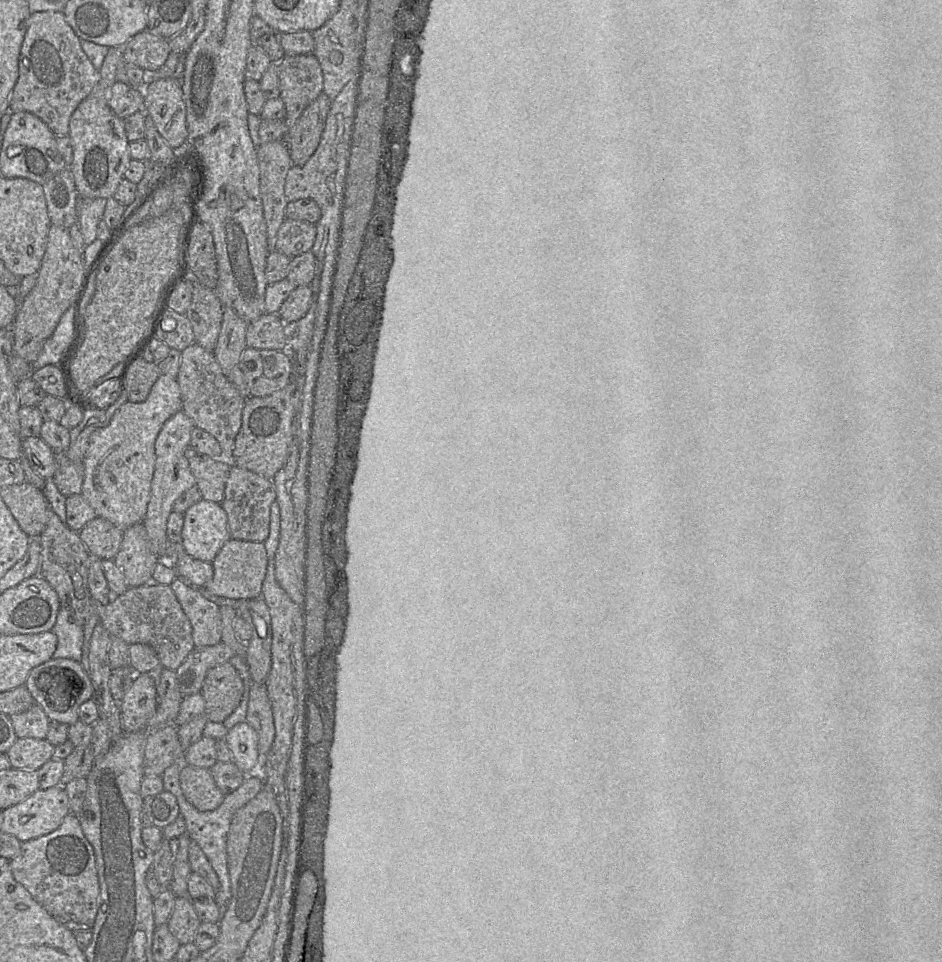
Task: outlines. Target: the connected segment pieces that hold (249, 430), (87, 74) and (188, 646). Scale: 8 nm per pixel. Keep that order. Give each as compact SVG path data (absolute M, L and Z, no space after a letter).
M296 355L295 358L292 358L291 372L290 381L282 390L276 391L265 397L251 396L246 399L242 412L242 425L235 439L235 447L230 460L239 467L271 480L285 465L295 434L295 419L300 409L301 393L305 382L306 372L306 366L299 365L299 362L296 360Z
M63 12L31 13L18 60L18 79L9 98L10 113L28 112L41 119L56 137L69 134L70 117L100 79Z
M139 586L129 588L120 596L113 596L108 604L98 605L98 613L102 624L112 637L118 637L127 644L146 644L151 646L158 655L161 666L177 670L186 657L195 648L192 637L192 625L184 613L179 601L170 586L155 587Z

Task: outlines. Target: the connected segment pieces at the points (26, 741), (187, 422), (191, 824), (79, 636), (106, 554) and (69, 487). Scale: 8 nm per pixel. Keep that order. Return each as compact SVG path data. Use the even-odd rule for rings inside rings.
M17 738L6 755L12 768L37 771L52 759L54 750L47 739Z
M181 410L164 423L155 442L155 471L151 483L151 496L142 522L152 548L159 555L160 560L165 560L166 556L167 522L174 503L185 491L196 486L196 479L185 457L185 450L190 446L191 432L194 427L193 420Z
M177 762L168 767L162 774L164 790L173 794L178 802L180 815L183 816L186 823L186 833L203 851L208 859L212 869L216 873L219 881L219 887L216 890L215 901L220 910L220 917L225 913L229 906L231 898L230 877L227 866L226 842L231 821L235 813L253 799L263 788L264 781L259 773L247 775L242 785L231 794L227 794L222 804L213 811L201 812L191 805L185 798L180 786L180 770L184 763Z
M60 607L56 622L51 630L58 639L53 658L66 658L81 662L84 643L83 627L74 622L66 609Z
M96 517L78 534L92 557L114 560L120 550L124 530L105 518Z
M56 453L56 470L52 477L59 492L68 497L82 493L84 481L83 462L71 461L66 453Z

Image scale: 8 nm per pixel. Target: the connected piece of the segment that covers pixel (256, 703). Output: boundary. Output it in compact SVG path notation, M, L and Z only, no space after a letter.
M252 682L246 721L257 733L259 767L263 767L265 757L275 738L274 720L266 684Z

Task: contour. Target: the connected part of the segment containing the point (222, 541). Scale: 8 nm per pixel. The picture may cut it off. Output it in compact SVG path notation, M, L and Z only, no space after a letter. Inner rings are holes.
M202 498L184 513L181 544L189 556L212 563L231 539L221 504Z

